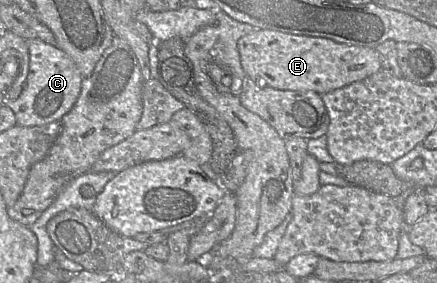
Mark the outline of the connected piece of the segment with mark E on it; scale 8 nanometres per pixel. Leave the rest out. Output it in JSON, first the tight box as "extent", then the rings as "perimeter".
{"extent":[238,29,381,95],"perimeter":[[[255,29],[238,40],[240,62],[247,76],[278,90],[309,90],[320,95],[361,81],[381,69],[374,48],[347,45],[324,37]]]}

